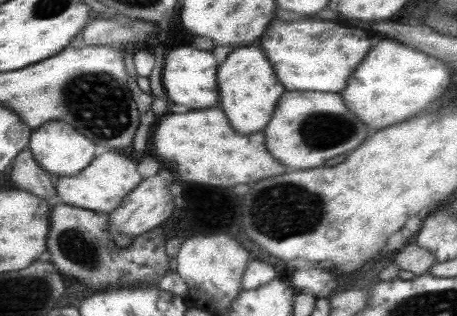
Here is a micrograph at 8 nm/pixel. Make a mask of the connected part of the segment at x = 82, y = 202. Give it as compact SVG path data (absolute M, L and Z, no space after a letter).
M115 150L99 154L81 174L73 177L56 177L57 200L63 204L80 207L88 211L110 214L116 210L125 197L143 182L139 162L123 156Z

